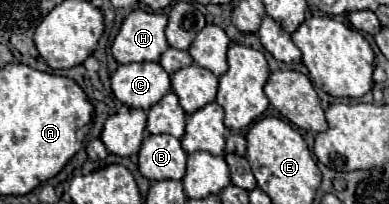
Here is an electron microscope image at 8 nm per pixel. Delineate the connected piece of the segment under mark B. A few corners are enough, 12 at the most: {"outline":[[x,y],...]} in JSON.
{"outline":[[146,135],[146,179],[182,179],[186,151],[172,135]]}

